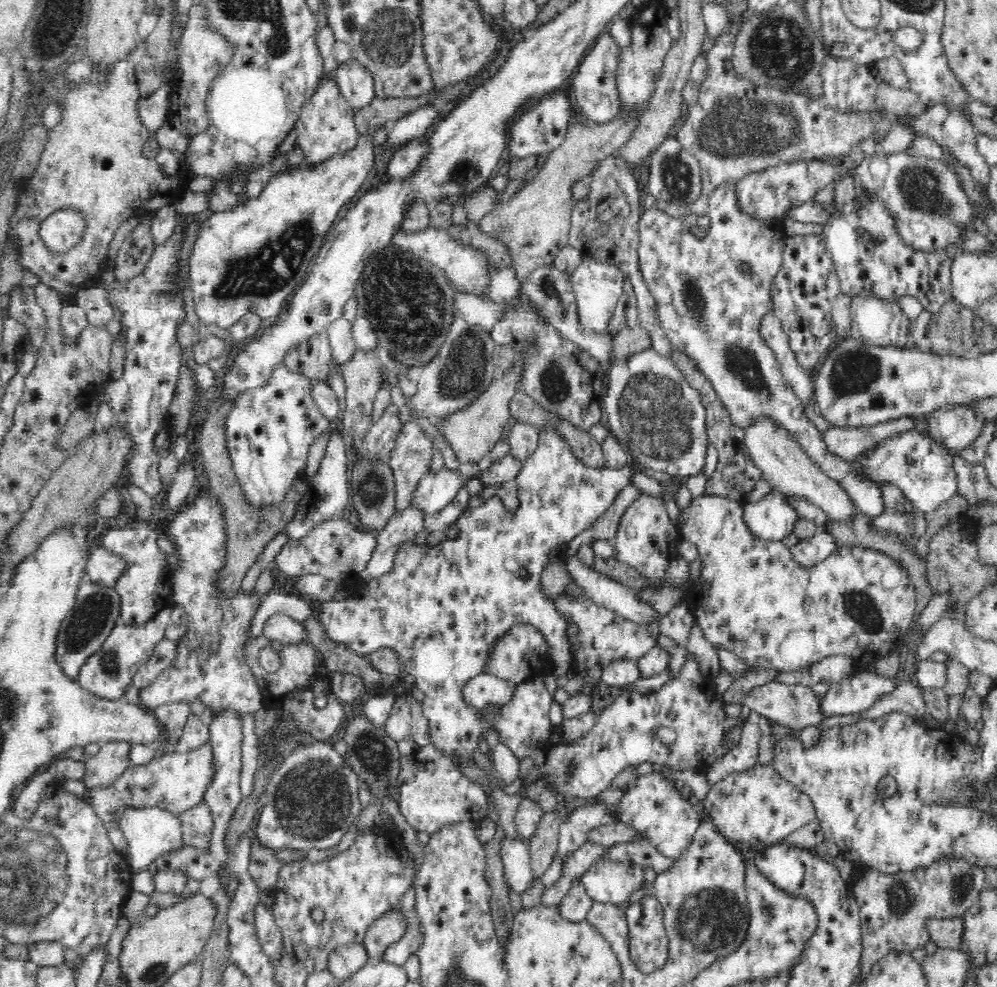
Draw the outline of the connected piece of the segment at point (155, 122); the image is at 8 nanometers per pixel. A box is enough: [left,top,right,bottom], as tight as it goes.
[136,83,170,133]

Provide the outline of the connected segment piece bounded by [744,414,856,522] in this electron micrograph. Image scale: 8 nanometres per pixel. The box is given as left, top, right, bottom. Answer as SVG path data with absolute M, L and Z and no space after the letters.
M772 414L751 415L744 433L750 457L756 463L756 467L764 471L766 481L777 493L782 496L806 497L806 500L820 507L829 518L837 522L848 522L850 514L856 511L856 508L850 503L846 492L811 462L801 450L800 444L794 441L790 431L782 427Z

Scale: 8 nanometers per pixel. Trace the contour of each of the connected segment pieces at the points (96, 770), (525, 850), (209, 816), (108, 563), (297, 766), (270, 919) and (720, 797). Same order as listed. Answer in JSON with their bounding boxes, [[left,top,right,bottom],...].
[[81,742,130,790],[500,838,533,894],[178,798,214,850],[86,546,126,587],[252,740,363,852],[256,903,283,963],[701,762,817,848]]

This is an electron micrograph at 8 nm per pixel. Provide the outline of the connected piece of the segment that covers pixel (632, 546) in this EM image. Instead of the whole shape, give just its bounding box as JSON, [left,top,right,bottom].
[614,480,688,582]

